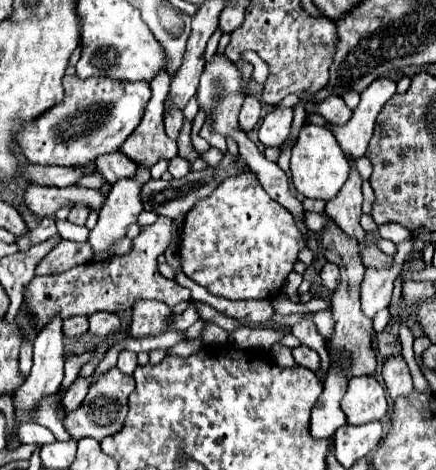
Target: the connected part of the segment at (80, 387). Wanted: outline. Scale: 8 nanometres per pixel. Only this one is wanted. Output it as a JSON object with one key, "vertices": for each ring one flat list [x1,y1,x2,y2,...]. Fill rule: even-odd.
{"vertices":[[77,377,75,383,69,385,69,389,63,397,65,411,73,411,73,409,77,409,77,405,81,405,81,401,85,399,85,395,89,391,89,385,91,385,91,377]]}

